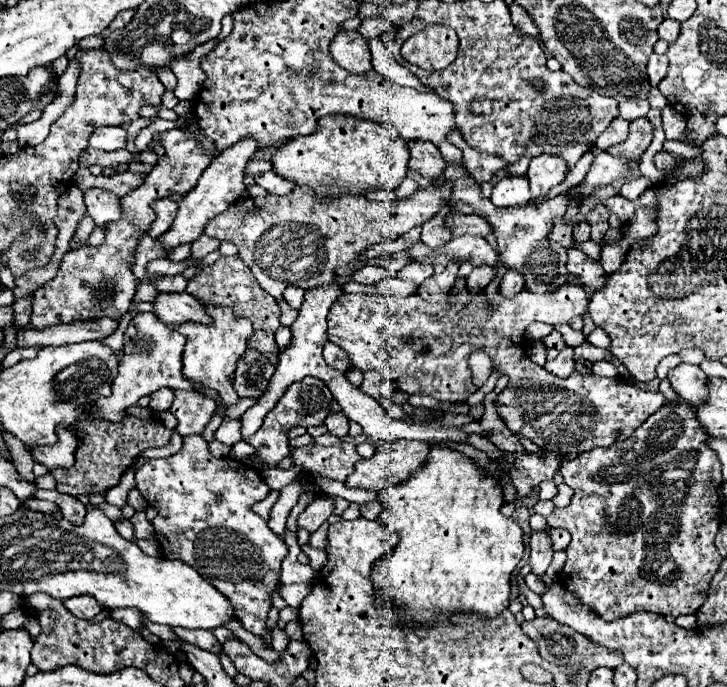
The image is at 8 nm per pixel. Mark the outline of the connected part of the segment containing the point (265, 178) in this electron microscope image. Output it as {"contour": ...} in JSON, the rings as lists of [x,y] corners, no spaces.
{"contour":[[[274,170],[270,172],[262,172],[262,174],[256,174],[256,184],[260,184],[266,192],[270,194],[276,194],[276,196],[284,196],[288,192],[294,190],[294,182],[288,182],[288,180],[282,180]]]}

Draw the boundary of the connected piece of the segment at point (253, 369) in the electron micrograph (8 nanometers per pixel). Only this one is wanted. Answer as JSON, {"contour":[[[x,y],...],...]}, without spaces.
{"contour":[[[248,348],[238,360],[238,368],[232,382],[234,390],[238,392],[240,398],[260,396],[260,392],[264,392],[264,386],[268,386],[274,368],[276,366],[262,352]]]}

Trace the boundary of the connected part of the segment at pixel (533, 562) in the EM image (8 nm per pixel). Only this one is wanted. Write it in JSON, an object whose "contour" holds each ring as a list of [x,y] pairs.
{"contour":[[[546,528],[546,532],[532,532],[528,546],[530,546],[528,564],[532,566],[532,572],[542,578],[552,560],[552,548],[548,544],[548,528]]]}

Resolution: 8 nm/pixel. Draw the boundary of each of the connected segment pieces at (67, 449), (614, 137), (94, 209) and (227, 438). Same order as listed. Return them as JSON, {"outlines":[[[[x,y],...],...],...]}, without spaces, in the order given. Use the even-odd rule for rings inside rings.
{"outlines":[[[[72,424],[68,428],[60,428],[60,440],[48,448],[34,448],[32,456],[36,462],[44,464],[48,470],[52,468],[70,468],[74,464],[74,450],[78,448],[78,438],[72,432]]],[[[618,116],[610,122],[606,132],[596,140],[596,148],[604,150],[604,148],[610,148],[610,146],[616,146],[616,144],[620,144],[628,138],[628,132],[630,132],[630,122]]],[[[88,190],[84,194],[84,202],[86,202],[88,214],[92,216],[92,220],[98,226],[108,226],[110,222],[116,222],[122,218],[120,198],[116,198],[116,194],[112,194],[112,192]]],[[[226,420],[226,422],[222,422],[222,426],[220,426],[218,432],[216,432],[216,440],[224,442],[224,444],[228,444],[228,446],[232,446],[242,439],[241,422],[238,422],[238,430],[236,430],[236,422],[230,422],[230,424],[228,424],[228,420]]]]}

